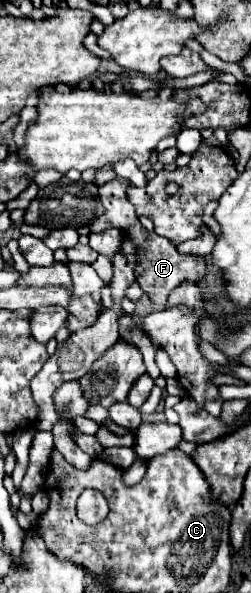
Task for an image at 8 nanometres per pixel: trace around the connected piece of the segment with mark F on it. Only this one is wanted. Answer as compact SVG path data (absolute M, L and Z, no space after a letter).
M116 177L114 181L100 187L100 201L104 203L106 213L90 225L90 231L102 233L106 229L120 229L122 237L124 237L122 253L124 253L126 261L134 263L132 269L134 269L136 281L140 283L144 293L148 293L152 297L152 301L166 303L168 291L176 289L184 281L190 281L188 277L204 277L206 275L206 261L204 261L204 257L198 257L198 255L182 255L176 251L176 247L168 239L158 237L156 233L144 231L144 227L140 225L140 221L136 217L136 211L132 209L130 201L126 199L128 185L130 185L130 181Z

